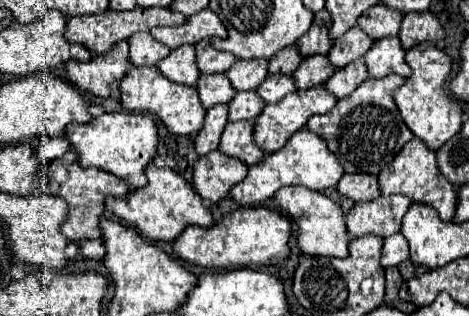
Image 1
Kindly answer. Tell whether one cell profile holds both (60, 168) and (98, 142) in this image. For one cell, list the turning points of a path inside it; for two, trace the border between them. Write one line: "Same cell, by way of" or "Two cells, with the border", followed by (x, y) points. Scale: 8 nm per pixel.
Two cells, with the border (72, 150), (79, 154), (79, 161), (82, 166), (98, 167), (103, 169), (103, 171), (107, 171), (107, 173), (112, 173), (126, 181), (132, 190)

